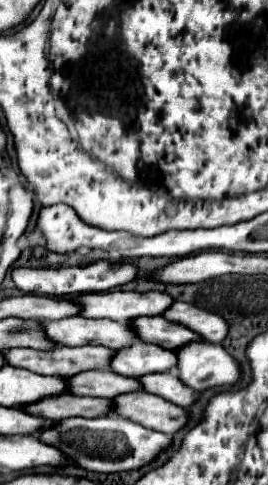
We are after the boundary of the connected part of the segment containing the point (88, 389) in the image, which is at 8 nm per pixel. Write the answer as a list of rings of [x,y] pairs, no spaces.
[[[97,369],[79,373],[69,379],[73,395],[89,395],[89,397],[119,397],[123,393],[141,391],[137,377],[123,377],[109,369]]]

